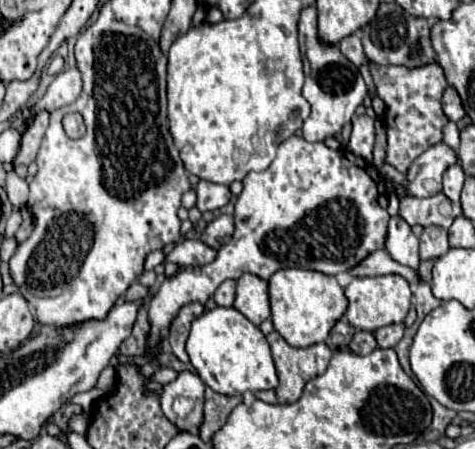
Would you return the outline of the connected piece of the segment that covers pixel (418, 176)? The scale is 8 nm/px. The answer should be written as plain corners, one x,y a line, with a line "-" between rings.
437,143
433,147
429,147
425,153
421,153
409,167
409,171
405,173
405,197
431,197
435,193
441,191
441,175
445,173
445,169
449,165
457,163
457,155
451,147
447,147
445,143

